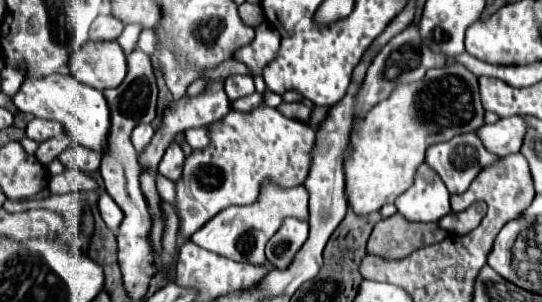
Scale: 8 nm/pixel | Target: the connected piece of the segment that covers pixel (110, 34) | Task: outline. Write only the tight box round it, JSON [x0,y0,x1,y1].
[91,16,125,40]

